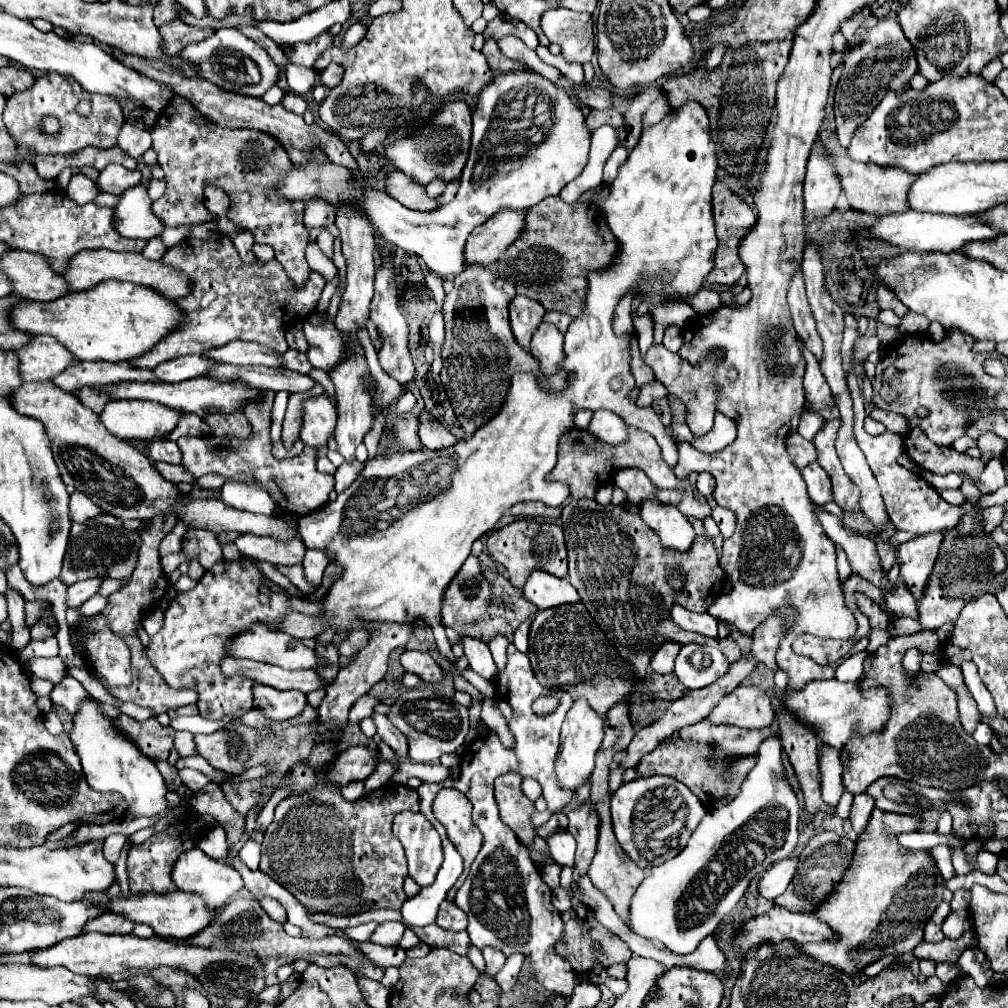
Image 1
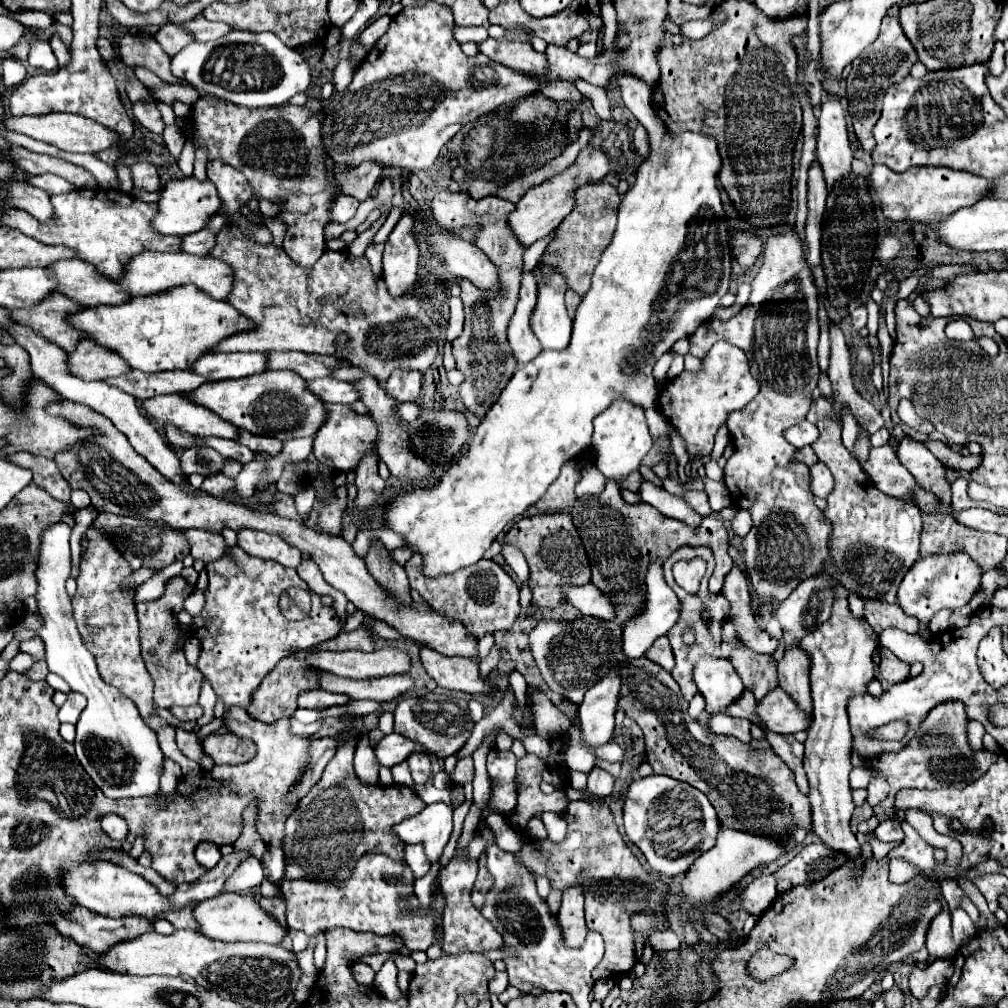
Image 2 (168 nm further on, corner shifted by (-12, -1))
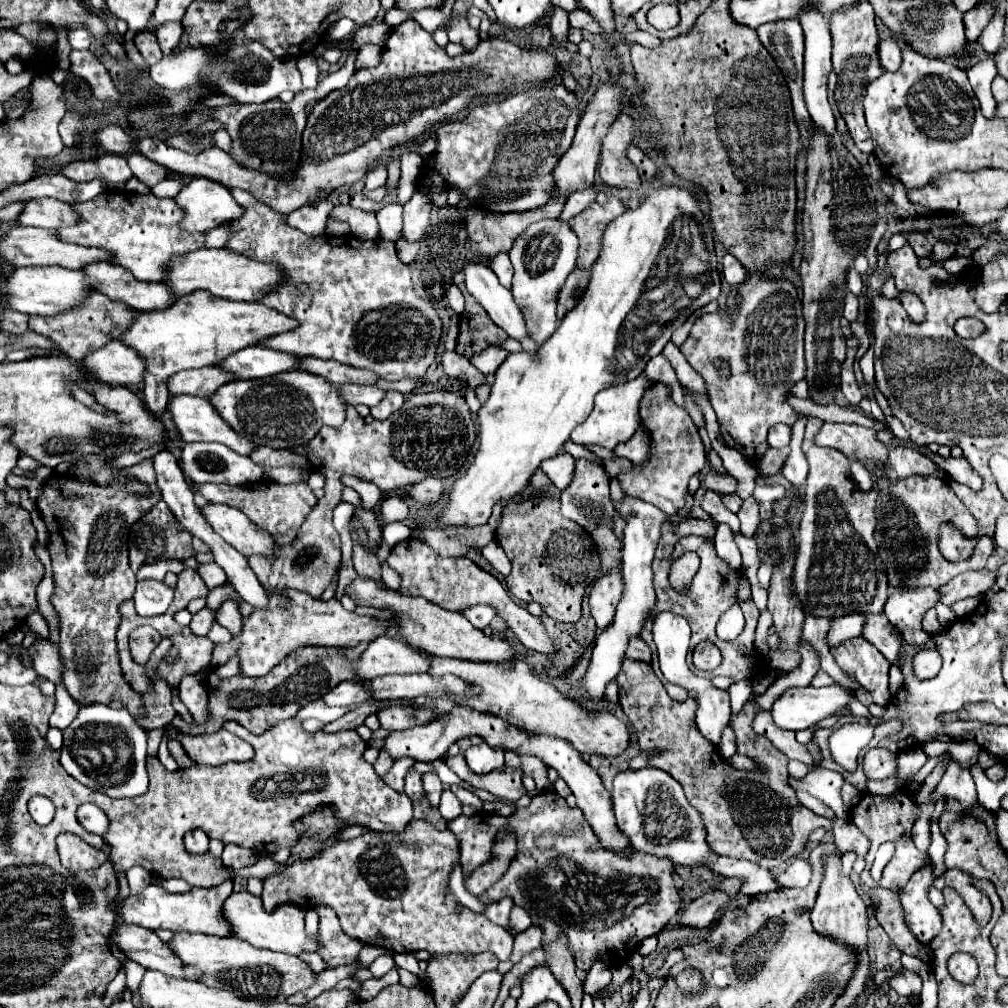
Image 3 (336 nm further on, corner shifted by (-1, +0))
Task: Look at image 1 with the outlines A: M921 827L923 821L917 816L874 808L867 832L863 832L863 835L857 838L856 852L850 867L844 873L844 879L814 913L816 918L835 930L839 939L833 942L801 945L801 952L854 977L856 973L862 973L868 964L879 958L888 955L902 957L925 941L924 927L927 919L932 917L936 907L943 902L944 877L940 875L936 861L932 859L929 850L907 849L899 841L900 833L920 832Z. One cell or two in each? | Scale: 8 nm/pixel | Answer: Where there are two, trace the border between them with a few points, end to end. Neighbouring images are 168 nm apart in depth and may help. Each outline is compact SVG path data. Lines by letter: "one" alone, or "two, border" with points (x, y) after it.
A: one

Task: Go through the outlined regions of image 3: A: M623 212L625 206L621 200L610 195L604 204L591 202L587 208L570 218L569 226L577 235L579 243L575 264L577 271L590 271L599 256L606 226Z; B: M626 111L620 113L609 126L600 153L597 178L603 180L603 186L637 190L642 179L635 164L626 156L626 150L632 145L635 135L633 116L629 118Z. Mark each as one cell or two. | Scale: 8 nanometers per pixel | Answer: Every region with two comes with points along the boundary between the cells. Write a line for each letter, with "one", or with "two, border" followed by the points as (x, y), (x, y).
A: one
B: one

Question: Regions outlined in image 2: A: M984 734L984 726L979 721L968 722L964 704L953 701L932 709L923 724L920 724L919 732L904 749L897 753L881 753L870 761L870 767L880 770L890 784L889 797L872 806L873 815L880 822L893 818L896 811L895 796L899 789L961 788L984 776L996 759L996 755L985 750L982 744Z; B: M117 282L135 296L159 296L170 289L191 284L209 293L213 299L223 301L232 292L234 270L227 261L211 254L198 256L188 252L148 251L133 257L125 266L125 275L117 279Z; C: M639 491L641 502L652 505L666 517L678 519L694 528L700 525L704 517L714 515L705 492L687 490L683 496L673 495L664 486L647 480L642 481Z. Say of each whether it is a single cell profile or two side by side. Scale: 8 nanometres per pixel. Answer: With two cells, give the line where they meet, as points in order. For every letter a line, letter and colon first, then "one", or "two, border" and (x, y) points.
A: two, border (969, 722), (966, 725), (966, 736), (969, 746), (974, 751), (984, 750)
B: one
C: two, border (683, 496), (692, 507), (702, 518)

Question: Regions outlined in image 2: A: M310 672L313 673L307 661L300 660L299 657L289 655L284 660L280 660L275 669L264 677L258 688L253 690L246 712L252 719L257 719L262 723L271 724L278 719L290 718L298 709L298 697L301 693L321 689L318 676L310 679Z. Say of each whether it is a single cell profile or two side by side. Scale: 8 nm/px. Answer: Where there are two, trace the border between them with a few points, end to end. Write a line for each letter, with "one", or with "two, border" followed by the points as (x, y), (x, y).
A: one

